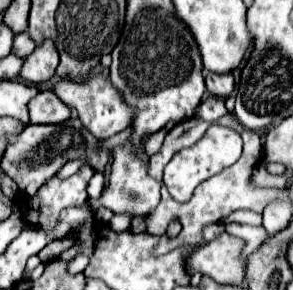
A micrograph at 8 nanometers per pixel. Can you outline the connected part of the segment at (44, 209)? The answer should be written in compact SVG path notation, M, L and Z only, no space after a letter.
M81 166L77 174L73 174L67 180L51 178L47 180L35 198L27 200L29 212L35 214L23 214L29 224L37 224L45 230L51 230L59 218L59 212L67 206L79 206L87 200L87 182L91 180L95 172L89 166Z

